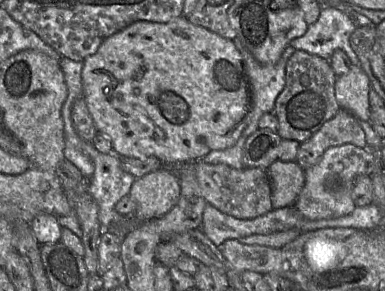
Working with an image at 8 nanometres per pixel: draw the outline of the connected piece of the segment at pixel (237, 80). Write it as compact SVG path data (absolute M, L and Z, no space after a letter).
M184 16L170 22L143 20L134 22L106 38L98 50L82 62L83 96L90 115L97 132L110 139L113 147L112 153L120 157L148 158L154 156L161 160L163 164L184 164L189 161L199 161L212 151L232 147L249 123L252 109L252 88L241 53L236 48L233 40L224 38L202 26L195 25Z

